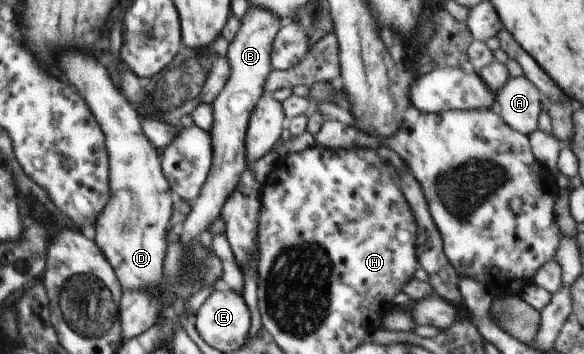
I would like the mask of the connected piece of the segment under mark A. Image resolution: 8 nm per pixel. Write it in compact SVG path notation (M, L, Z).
M524 75L510 77L495 94L495 107L510 128L529 135L538 130L538 116L543 109L541 96Z

